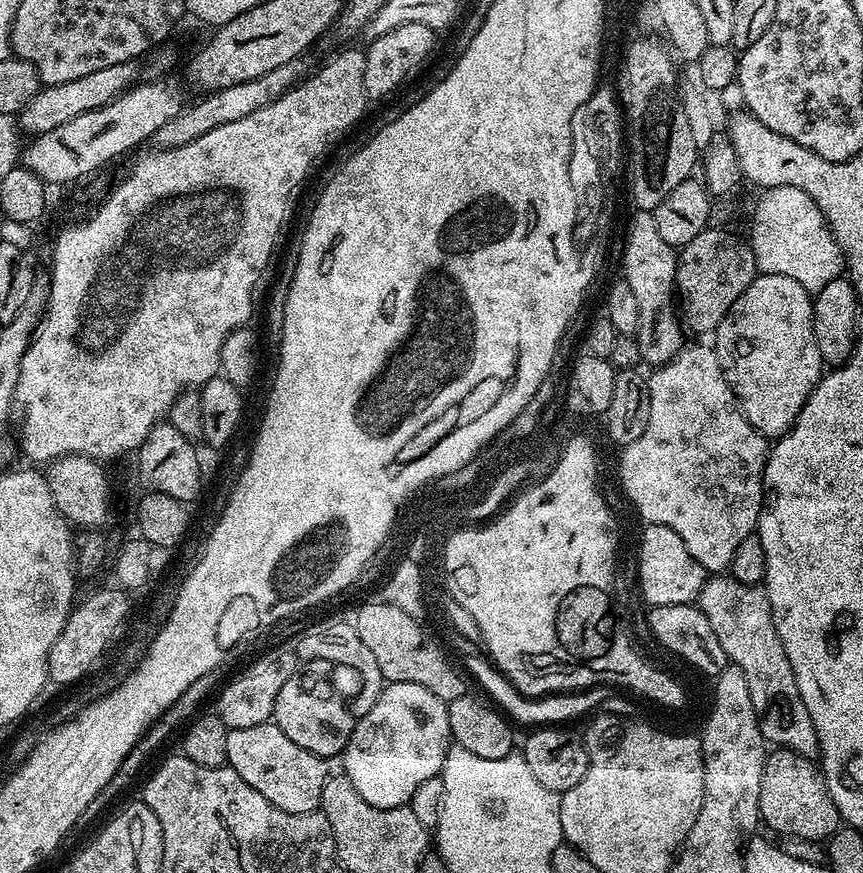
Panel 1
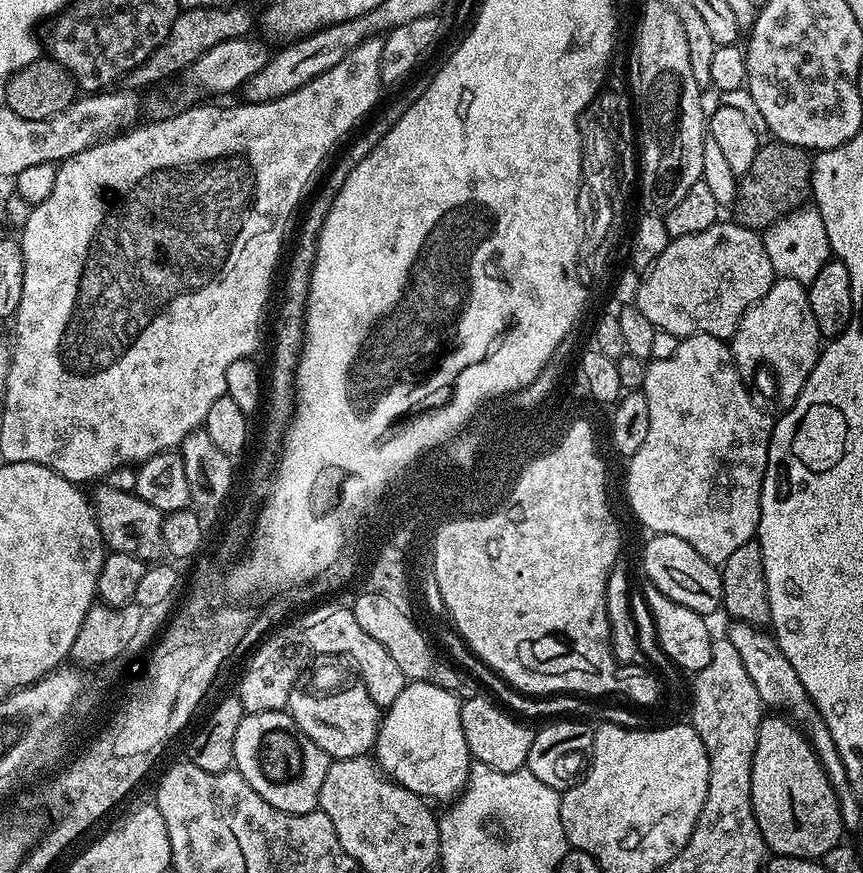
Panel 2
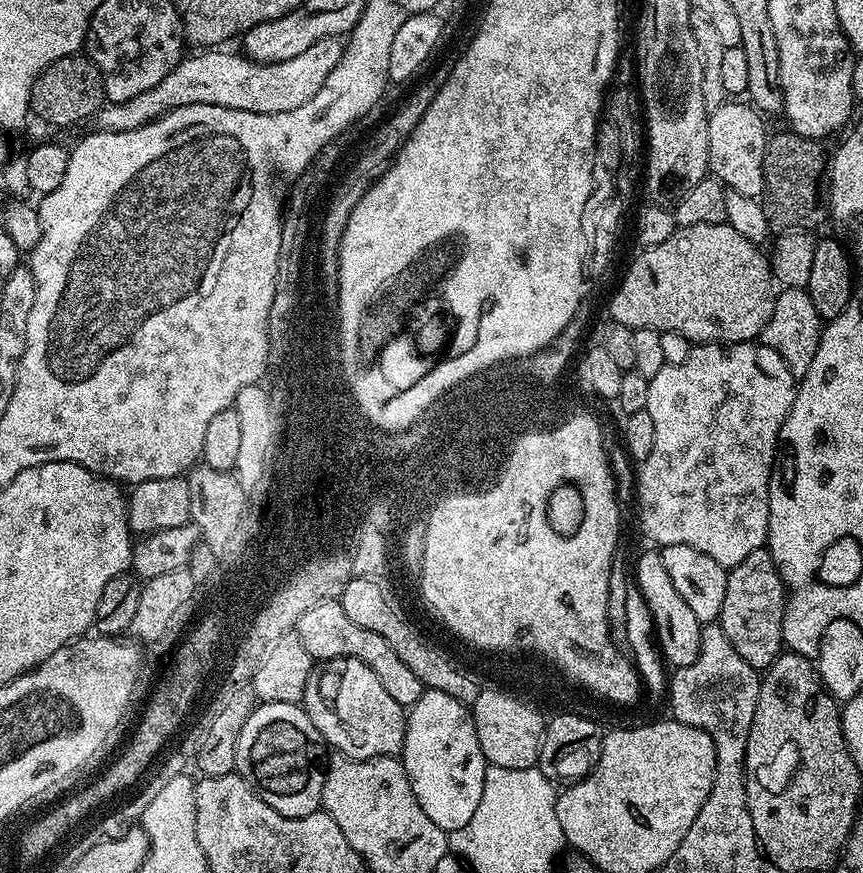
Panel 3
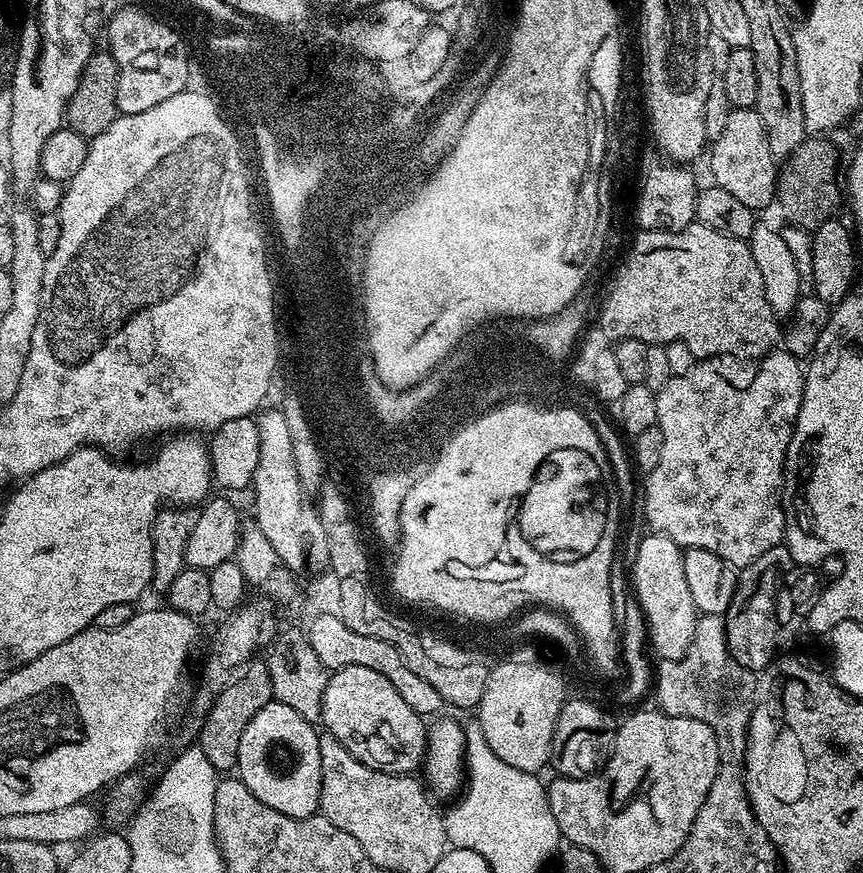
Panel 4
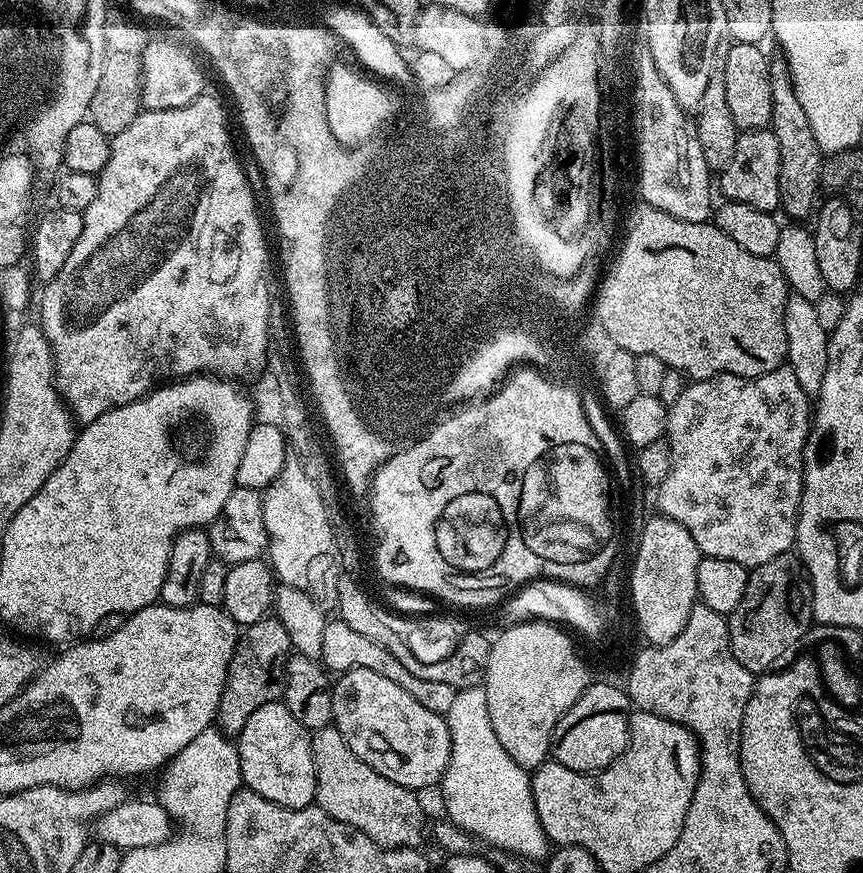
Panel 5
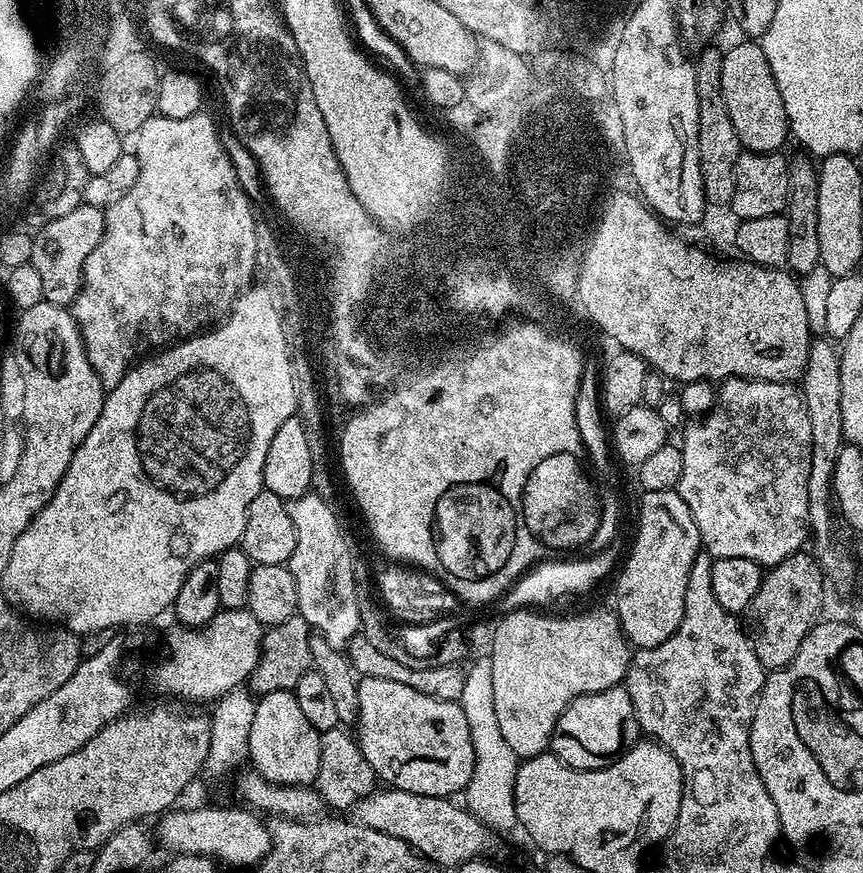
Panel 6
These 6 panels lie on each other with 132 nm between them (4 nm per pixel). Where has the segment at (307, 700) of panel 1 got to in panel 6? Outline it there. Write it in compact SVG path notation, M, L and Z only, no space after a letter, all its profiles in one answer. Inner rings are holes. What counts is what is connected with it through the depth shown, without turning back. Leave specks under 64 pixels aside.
M363 677L358 686L358 718L354 725L354 735L359 743L366 762L376 771L377 777L385 785L406 790L410 794L422 794L423 796L442 796L452 798L463 793L468 787L470 778L474 774L474 742L470 742L470 726L466 723L466 714L462 714L462 706L459 702L442 702L442 698L430 698L430 694L421 694L419 690L411 686L402 686L402 682L390 682L386 678Z

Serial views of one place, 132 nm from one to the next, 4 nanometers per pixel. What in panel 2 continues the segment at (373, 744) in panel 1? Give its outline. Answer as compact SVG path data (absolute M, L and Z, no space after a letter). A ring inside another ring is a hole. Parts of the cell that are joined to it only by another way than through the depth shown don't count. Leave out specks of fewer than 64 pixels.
M421 680L405 683L402 694L383 713L376 735L374 759L380 771L429 801L455 801L468 783L470 767L466 734L462 734L461 703L455 692L442 686Z

